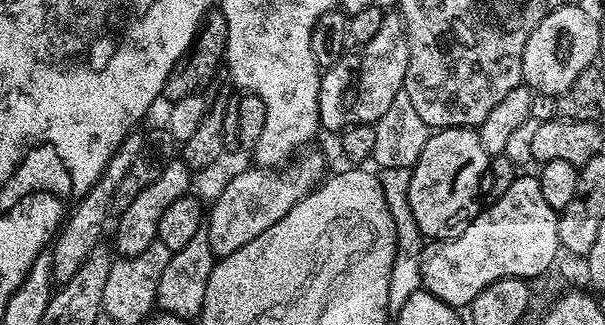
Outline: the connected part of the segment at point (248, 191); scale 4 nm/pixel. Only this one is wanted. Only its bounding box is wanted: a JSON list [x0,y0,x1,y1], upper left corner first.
[207,153,327,258]

